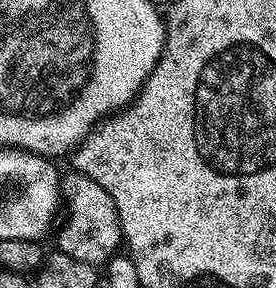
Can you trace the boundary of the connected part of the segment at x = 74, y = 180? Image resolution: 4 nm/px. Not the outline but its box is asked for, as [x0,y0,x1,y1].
[57,171,123,266]

